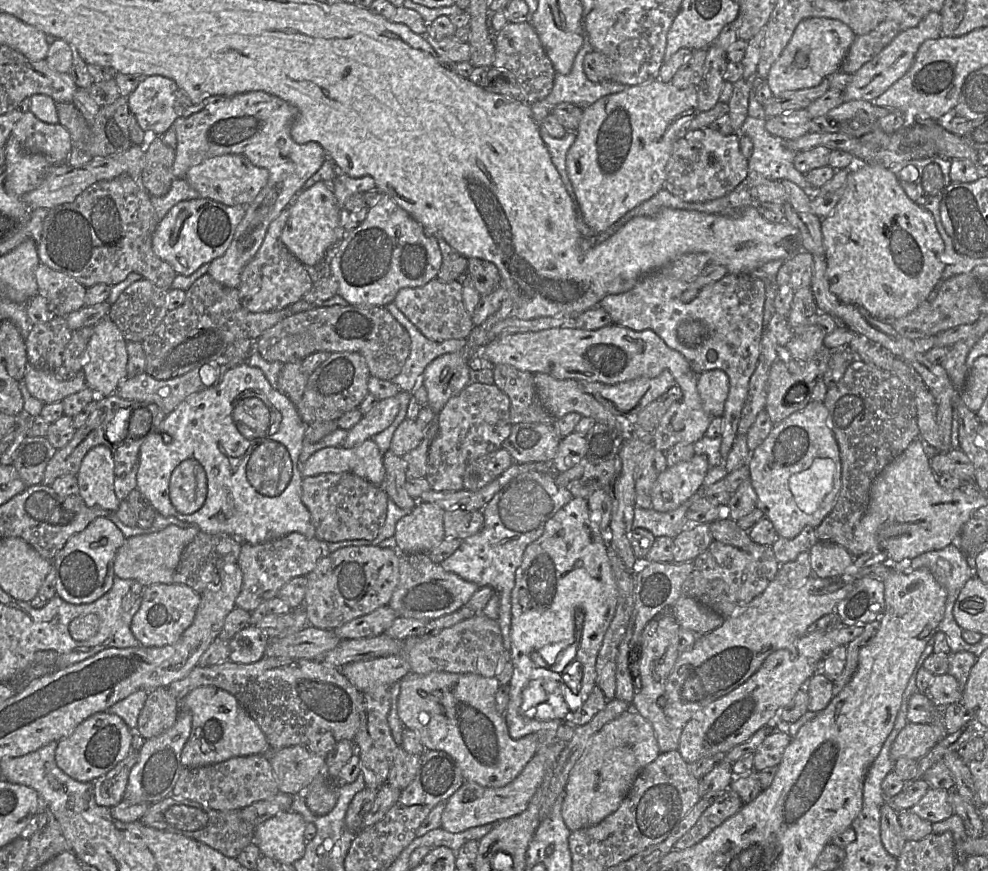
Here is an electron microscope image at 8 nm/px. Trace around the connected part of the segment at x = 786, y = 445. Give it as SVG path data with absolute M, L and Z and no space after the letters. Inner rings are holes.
M810 401L805 408L776 424L753 452L749 450L748 468L757 495L757 507L772 522L780 537L793 539L805 526L818 527L833 509L841 488L839 447L828 425L828 410L824 402Z

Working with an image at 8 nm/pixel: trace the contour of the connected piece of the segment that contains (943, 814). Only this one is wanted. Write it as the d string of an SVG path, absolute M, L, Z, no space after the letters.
M929 788L919 802L909 810L931 823L943 821L953 815L950 791Z

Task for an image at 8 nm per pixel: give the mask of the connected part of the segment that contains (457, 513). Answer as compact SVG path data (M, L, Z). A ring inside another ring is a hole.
M447 510L443 517L445 538L465 539L482 530L484 515L482 510Z

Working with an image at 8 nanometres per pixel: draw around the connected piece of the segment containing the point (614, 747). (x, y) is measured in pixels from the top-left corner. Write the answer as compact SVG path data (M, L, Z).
M630 709L606 723L587 743L569 773L561 814L572 832L596 825L615 812L638 774L660 754L651 723Z

